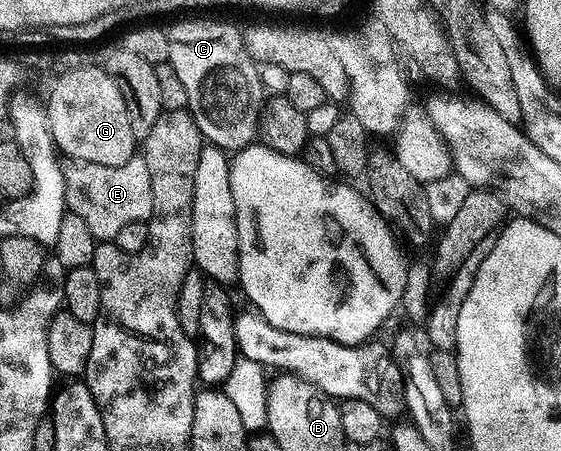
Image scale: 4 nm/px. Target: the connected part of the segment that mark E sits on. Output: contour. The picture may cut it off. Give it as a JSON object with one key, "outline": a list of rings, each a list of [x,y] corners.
{"outline":[[[136,152],[135,155],[125,164],[120,166],[106,166],[105,164],[89,164],[88,162],[68,161],[63,167],[63,175],[65,176],[65,200],[67,201],[68,211],[77,216],[81,216],[81,220],[85,220],[85,224],[89,224],[89,232],[93,232],[93,236],[97,240],[113,240],[117,236],[117,232],[121,232],[121,228],[125,228],[125,224],[133,224],[134,222],[147,222],[153,212],[153,184],[149,184],[149,164],[143,159],[142,153]]]}

